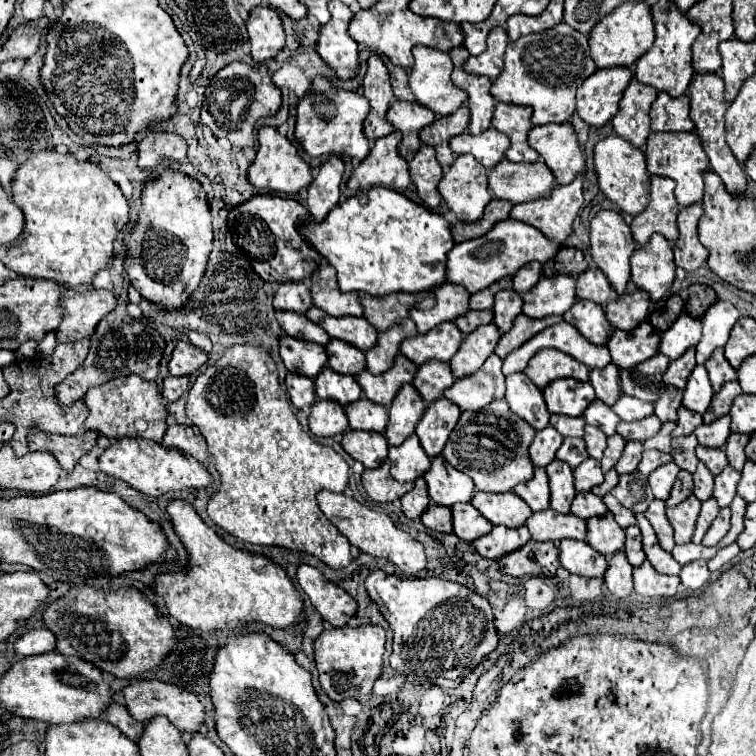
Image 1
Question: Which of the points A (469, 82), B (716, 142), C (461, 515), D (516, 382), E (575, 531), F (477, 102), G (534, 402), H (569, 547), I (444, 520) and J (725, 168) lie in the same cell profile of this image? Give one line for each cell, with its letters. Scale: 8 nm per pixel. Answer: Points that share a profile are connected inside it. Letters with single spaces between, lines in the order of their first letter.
A F
B J
C
D G
E
H
I

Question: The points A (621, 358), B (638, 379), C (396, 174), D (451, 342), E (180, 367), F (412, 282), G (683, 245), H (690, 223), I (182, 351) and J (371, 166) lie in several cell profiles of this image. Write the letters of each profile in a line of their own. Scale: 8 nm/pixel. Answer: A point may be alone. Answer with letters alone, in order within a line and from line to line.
A
B
C J
D
E I
F
G H

